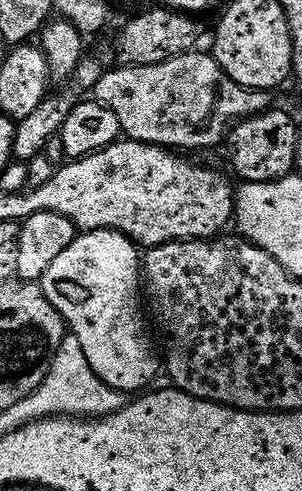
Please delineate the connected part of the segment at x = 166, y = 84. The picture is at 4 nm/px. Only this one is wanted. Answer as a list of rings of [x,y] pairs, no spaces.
[[[185,53],[156,66],[123,66],[116,68],[117,70],[112,74],[111,71],[104,72],[99,78],[99,83],[95,85],[94,101],[113,111],[119,121],[120,131],[130,141],[146,142],[149,146],[174,148],[179,152],[207,150],[210,146],[217,145],[222,138],[224,141],[224,135],[236,120],[253,118],[272,109],[272,95],[268,91],[250,90],[237,84],[222,70],[210,53],[197,53]]]

